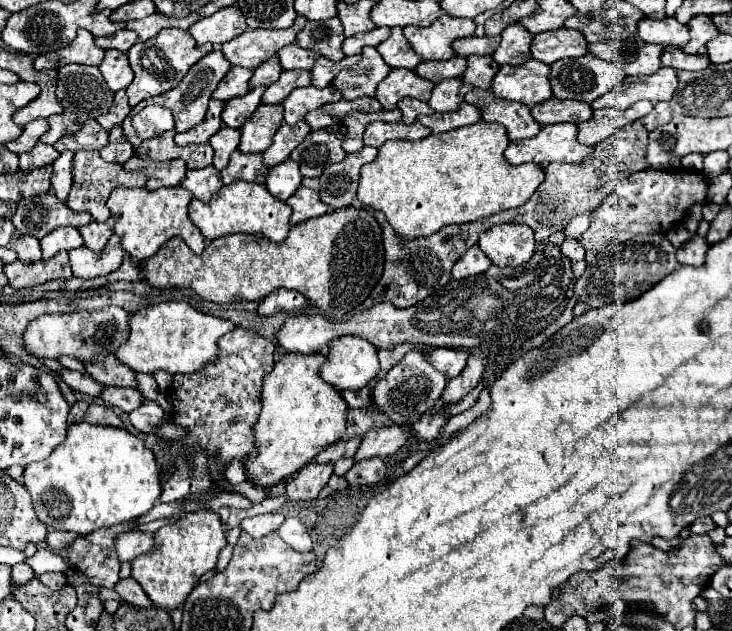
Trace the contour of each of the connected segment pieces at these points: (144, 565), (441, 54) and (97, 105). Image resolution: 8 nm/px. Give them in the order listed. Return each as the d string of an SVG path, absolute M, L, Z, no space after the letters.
M195 511L187 513L181 521L171 527L163 527L157 531L155 549L151 553L139 555L131 561L131 577L143 587L147 597L153 601L155 607L173 611L181 607L197 585L201 575L215 569L219 551L227 545L223 525L217 513L211 511Z
M441 15L429 27L405 27L405 37L413 45L413 49L425 61L443 61L453 57L451 41L457 37L469 37L475 33L473 19L459 19Z
M71 63L59 69L59 85L57 85L57 97L63 103L63 113L49 117L49 131L41 137L43 143L53 145L57 139L75 133L85 121L89 119L97 119L101 113L107 113L107 109L113 103L113 93L109 91L109 87L103 81L103 75L99 71L99 67L89 67L89 65L79 65L79 63Z

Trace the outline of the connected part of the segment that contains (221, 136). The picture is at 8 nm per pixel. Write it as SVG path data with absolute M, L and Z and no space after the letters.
M221 127L211 139L209 145L215 149L215 159L213 167L215 169L225 169L229 163L229 155L239 147L239 129L233 127Z

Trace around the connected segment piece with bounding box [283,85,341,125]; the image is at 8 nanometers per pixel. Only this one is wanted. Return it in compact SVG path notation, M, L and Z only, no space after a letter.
M313 85L309 87L301 87L301 89L295 89L285 101L283 101L283 107L285 107L285 123L287 125L295 125L299 121L305 119L305 115L325 103L335 103L341 99L341 91L333 85L327 85L323 89L317 89Z

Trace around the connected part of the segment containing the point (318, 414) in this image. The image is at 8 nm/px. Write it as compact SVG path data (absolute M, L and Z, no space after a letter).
M285 353L275 363L273 371L265 375L263 389L261 389L261 413L255 423L255 447L259 453L255 457L247 457L243 463L245 477L253 485L257 487L277 485L279 481L291 477L303 465L313 461L327 445L333 445L335 441L343 439L345 425L347 425L347 405L341 399L341 395L317 375L323 361L325 357L321 357L321 353L311 353L311 355Z

